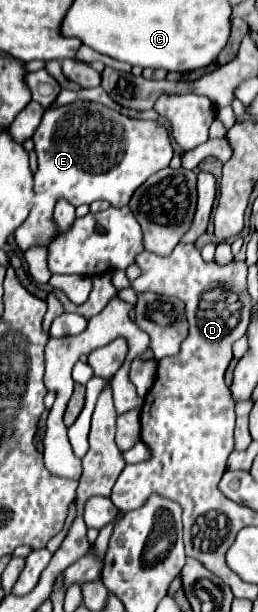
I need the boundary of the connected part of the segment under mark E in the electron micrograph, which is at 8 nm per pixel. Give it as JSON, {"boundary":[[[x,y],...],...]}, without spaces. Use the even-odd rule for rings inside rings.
{"boundary":[[[88,100],[48,108],[32,140],[38,154],[38,170],[34,174],[32,210],[16,230],[16,244],[22,252],[34,244],[50,242],[56,232],[53,210],[60,198],[66,198],[72,206],[92,204],[94,200],[106,200],[118,208],[126,206],[146,178],[166,168],[172,160],[172,138],[164,124],[128,118]]]}

